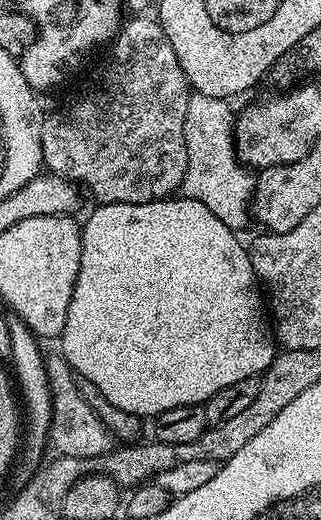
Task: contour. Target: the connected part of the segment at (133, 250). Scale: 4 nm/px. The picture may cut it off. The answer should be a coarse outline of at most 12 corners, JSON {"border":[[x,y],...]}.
{"border":[[201,200],[105,202],[61,353],[121,412],[271,367],[246,245]]}

